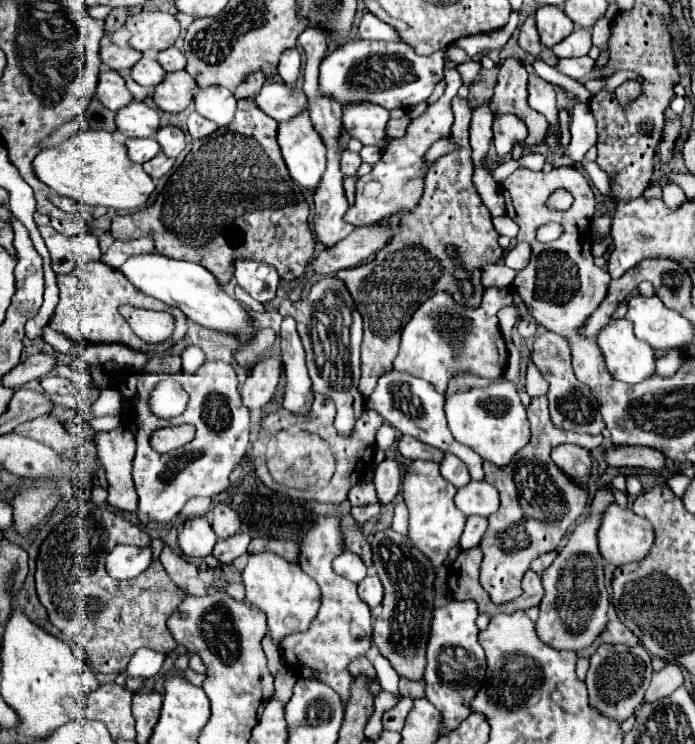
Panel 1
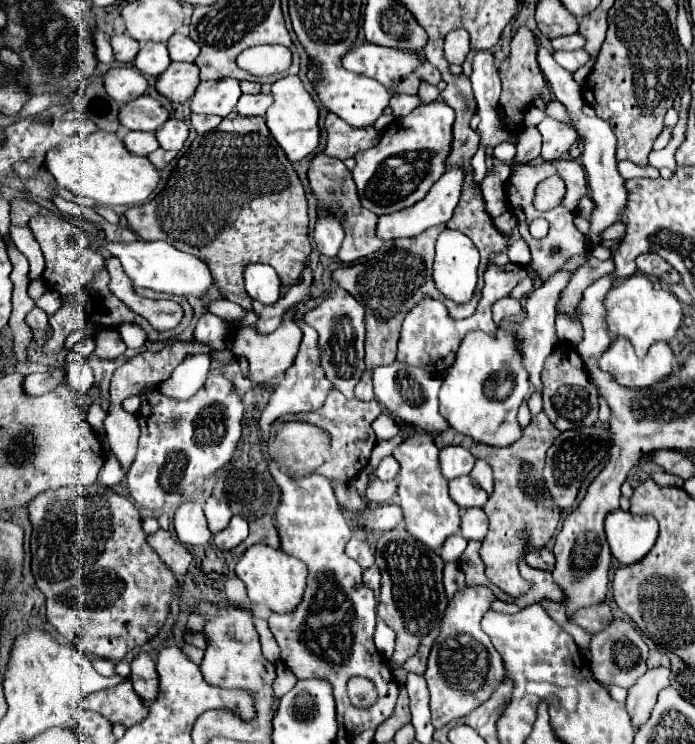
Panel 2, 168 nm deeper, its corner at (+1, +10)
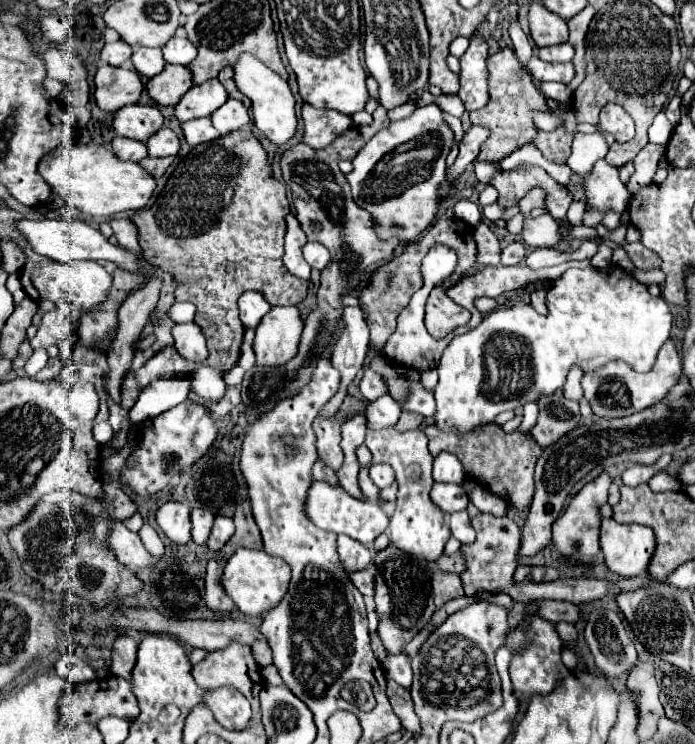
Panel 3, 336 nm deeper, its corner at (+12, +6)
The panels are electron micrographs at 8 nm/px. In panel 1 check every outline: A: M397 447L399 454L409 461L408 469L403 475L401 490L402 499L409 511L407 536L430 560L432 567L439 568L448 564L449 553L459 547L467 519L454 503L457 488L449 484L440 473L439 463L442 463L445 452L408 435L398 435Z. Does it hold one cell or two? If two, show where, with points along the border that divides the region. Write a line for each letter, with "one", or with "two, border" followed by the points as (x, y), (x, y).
A: two, border (409, 461), (424, 459), (433, 460), (438, 463)

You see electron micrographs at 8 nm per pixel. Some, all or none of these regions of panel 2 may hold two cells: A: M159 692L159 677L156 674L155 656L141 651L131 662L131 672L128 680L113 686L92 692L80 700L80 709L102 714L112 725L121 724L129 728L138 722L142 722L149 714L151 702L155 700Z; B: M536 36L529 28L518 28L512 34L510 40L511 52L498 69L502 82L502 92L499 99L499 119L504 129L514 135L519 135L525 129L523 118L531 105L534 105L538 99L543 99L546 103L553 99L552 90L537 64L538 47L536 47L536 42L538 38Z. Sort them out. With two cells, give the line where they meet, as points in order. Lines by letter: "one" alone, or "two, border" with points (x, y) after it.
A: two, border (128, 679), (134, 691), (148, 704)
B: one

